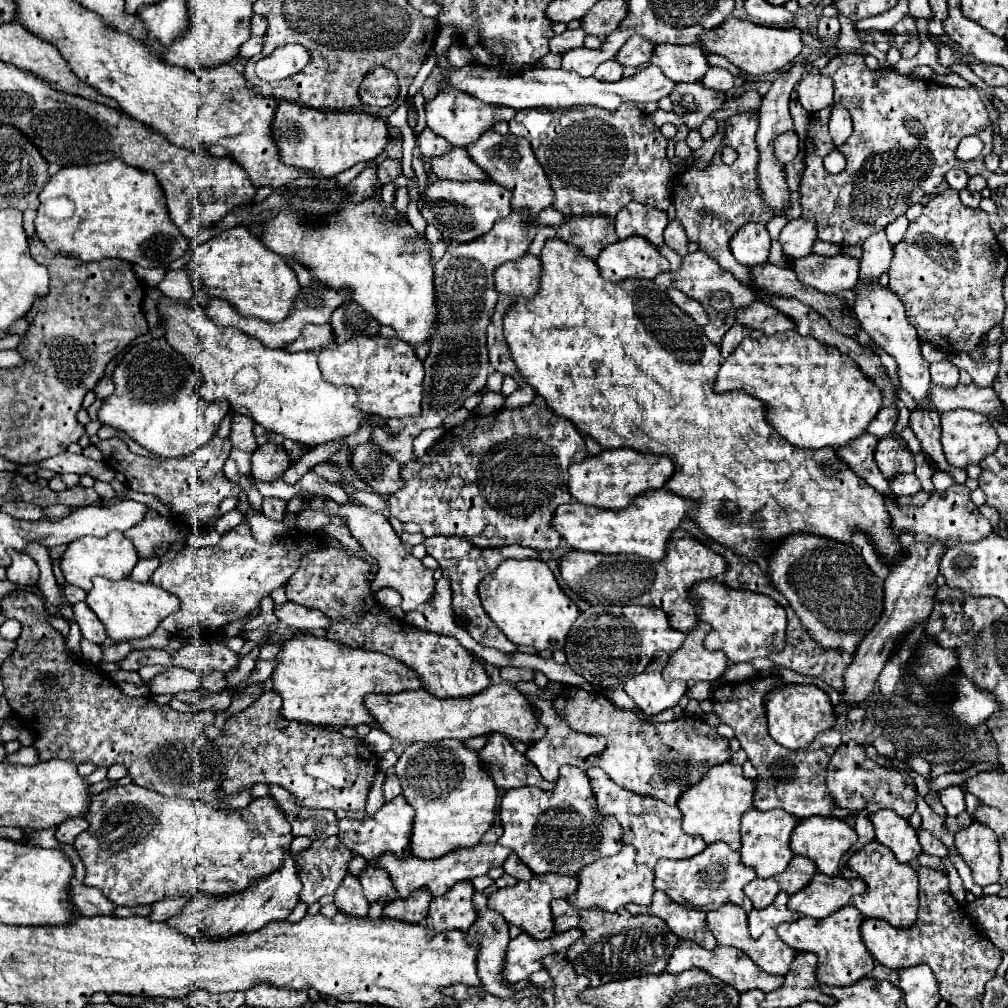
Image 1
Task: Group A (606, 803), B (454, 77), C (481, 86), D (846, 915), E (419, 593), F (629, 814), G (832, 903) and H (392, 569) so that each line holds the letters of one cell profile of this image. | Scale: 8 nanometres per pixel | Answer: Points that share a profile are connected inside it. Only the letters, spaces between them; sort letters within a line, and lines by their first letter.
A F
B C
D
E H
G

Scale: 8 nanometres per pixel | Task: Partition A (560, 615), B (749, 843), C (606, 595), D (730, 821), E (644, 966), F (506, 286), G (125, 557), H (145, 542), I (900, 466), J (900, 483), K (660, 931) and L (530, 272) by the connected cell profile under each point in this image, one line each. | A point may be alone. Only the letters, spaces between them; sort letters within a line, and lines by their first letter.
A
B
C
D
E K
F L
G
H
I
J

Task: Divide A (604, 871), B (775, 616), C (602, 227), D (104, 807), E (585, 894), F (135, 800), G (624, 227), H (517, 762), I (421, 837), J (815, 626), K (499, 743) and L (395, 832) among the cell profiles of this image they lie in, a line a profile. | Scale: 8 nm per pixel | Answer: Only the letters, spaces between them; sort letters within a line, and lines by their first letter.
A E
B
C
D F
G
H K
I
J
L

